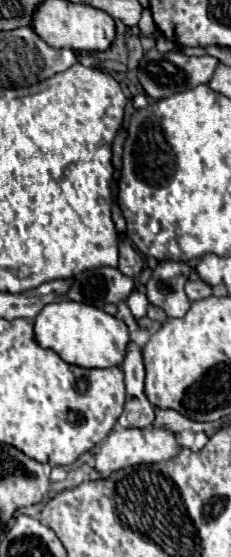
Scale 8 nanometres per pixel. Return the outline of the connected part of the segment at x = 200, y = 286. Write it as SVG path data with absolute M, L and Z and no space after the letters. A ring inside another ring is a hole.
M193 278L193 280L189 280L189 282L185 284L185 292L187 292L187 298L189 298L191 302L211 296L211 288L209 288L205 282L197 280L197 278Z

